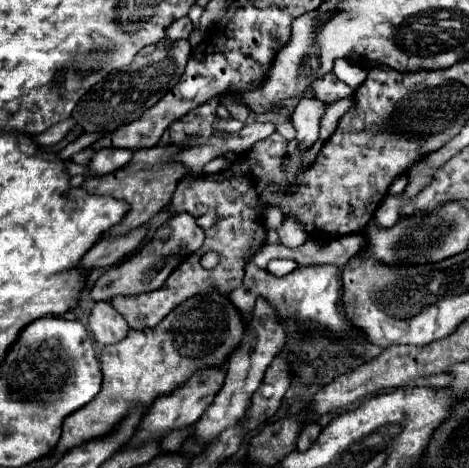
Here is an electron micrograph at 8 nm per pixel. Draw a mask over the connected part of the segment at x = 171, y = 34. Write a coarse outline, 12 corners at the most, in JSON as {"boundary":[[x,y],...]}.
{"boundary":[[188,16],[166,28],[166,42],[188,38],[192,22]]}

